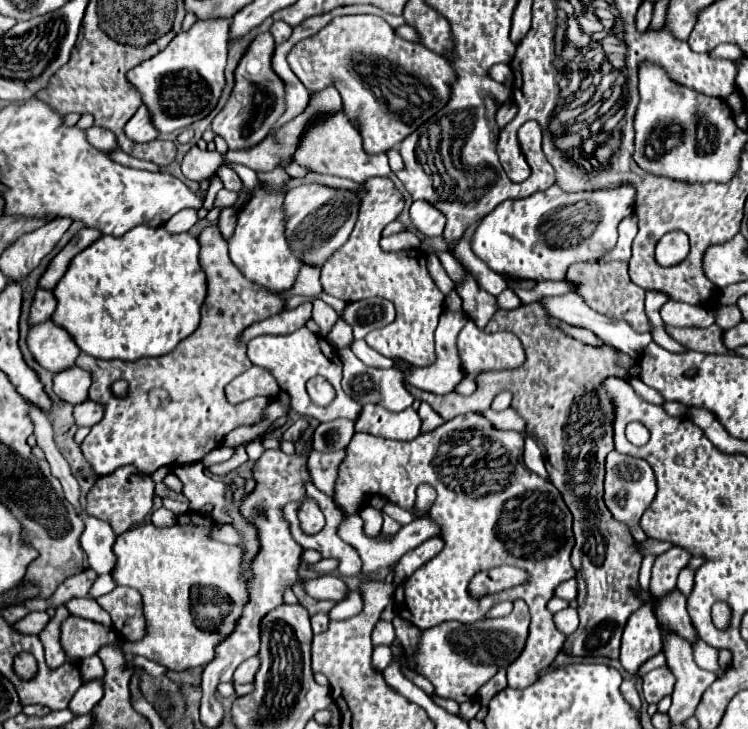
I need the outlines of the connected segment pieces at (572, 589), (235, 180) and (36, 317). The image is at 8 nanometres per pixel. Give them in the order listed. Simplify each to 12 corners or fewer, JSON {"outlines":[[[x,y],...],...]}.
{"outlines":[[[575,578],[559,584],[555,596],[567,602],[577,598]],[[229,166],[217,170],[227,190],[241,190],[241,180]],[[39,288],[31,306],[31,324],[51,318],[57,308],[53,290]]]}

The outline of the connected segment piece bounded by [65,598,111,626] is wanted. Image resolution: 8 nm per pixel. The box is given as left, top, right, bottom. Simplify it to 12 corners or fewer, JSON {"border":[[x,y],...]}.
{"border":[[91,598],[67,602],[71,614],[111,626],[111,618]]}

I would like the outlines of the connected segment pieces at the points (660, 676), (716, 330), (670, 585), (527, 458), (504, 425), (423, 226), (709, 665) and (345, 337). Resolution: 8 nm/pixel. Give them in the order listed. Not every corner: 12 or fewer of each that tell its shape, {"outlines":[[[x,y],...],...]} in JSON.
{"outlines":[[[669,666],[643,676],[643,696],[649,704],[671,696],[675,676]],[[709,328],[665,330],[689,350],[727,352],[721,342],[723,330]],[[679,546],[655,560],[651,594],[663,596],[677,584],[677,574],[691,560]],[[525,438],[523,460],[529,470],[548,478],[541,449]],[[513,410],[493,412],[483,416],[499,430],[525,432],[525,420]],[[425,200],[413,202],[411,220],[429,238],[441,236],[445,216]],[[703,640],[693,646],[699,668],[715,672],[717,678],[725,670],[717,664],[719,650],[707,646]],[[343,320],[333,324],[329,344],[345,348],[353,342],[351,326]]]}

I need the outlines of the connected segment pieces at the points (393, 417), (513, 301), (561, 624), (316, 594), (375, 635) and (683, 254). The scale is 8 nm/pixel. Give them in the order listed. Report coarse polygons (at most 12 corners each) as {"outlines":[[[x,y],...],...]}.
{"outlines":[[[365,404],[355,430],[393,440],[413,440],[421,420],[413,408],[397,414]],[[513,290],[497,296],[499,308],[513,310],[521,304]],[[575,608],[555,614],[555,626],[566,636],[579,625]],[[333,574],[305,580],[317,600],[343,600],[347,586]],[[379,620],[372,631],[373,646],[390,646],[395,640],[391,622]],[[685,232],[665,234],[655,250],[661,266],[675,266],[689,252]]]}

